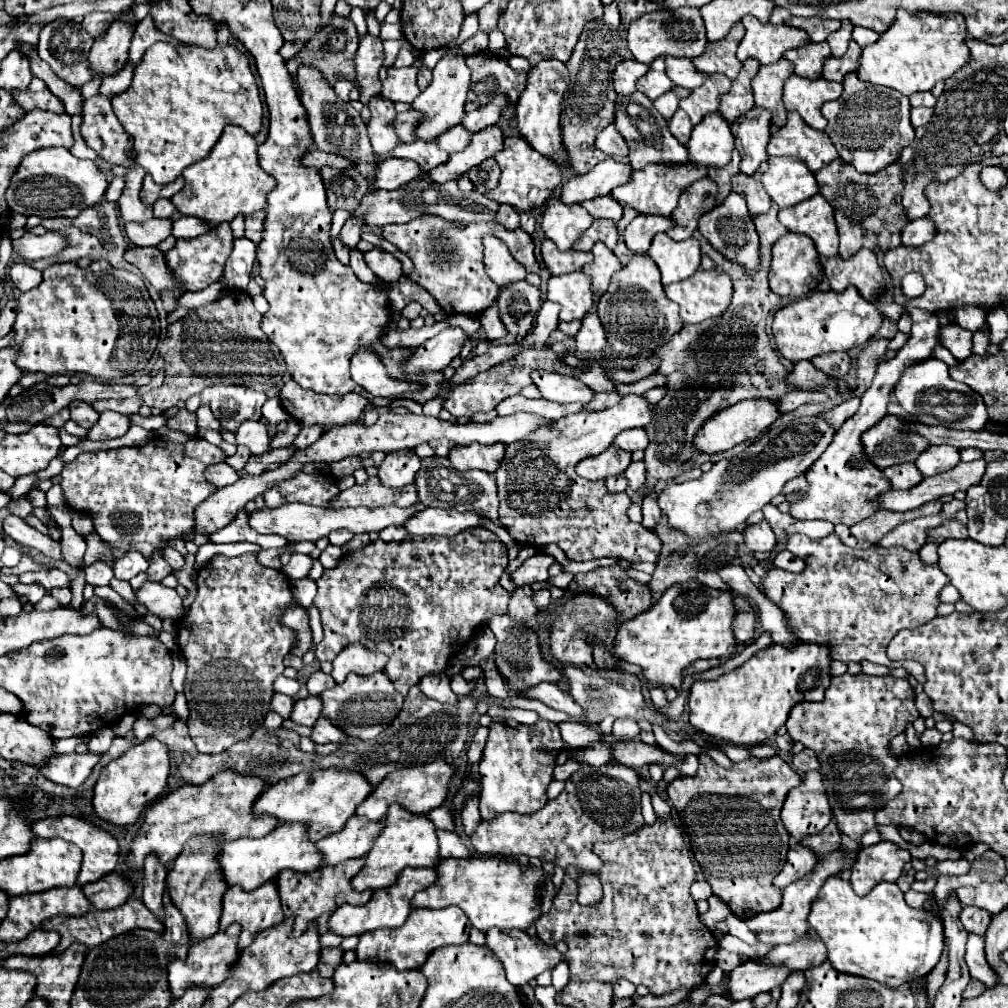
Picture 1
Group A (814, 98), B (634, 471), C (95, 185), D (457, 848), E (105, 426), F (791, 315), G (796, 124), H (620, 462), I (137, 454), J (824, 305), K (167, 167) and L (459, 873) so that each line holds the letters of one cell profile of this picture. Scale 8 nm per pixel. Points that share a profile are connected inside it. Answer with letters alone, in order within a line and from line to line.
A
B
C
D
E
F J
G
H
I
K
L

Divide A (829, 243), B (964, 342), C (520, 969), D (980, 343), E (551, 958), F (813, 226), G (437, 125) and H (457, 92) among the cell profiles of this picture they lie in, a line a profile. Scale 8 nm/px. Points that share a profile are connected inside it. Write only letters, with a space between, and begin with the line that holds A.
A F
B
C E
D
G H

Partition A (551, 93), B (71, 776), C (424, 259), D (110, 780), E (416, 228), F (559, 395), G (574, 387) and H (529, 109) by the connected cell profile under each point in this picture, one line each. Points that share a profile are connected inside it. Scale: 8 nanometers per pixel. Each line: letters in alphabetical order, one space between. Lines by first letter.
A H
B
C E
D
F G

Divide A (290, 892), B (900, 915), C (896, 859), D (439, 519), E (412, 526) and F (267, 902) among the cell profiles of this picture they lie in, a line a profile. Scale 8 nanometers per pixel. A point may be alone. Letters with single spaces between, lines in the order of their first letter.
A
B
C
D E
F

